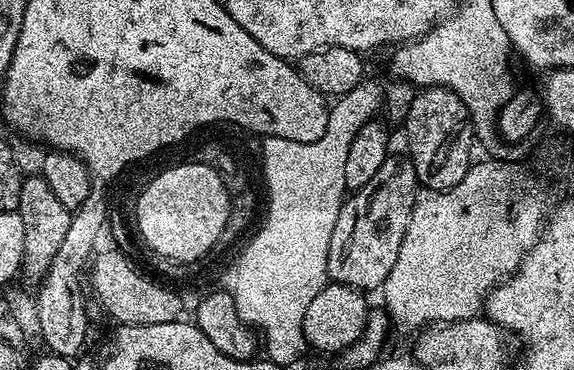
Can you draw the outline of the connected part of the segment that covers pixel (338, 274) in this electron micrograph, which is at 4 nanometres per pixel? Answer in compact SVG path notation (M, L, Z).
M389 156L366 186L355 189L339 210L327 250L329 279L363 292L381 289L394 268L419 194L420 183L411 159Z

